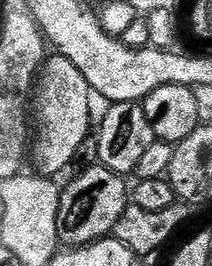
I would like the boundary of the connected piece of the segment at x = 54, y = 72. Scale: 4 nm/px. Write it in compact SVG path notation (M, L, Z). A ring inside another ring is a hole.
M52 55L45 60L42 66L42 76L38 81L38 97L40 93L40 134L35 134L34 144L30 149L30 161L36 164L37 174L55 178L72 160L77 160L81 152L83 141L88 137L90 126L88 126L88 95L90 88L87 79L81 71L66 57Z

